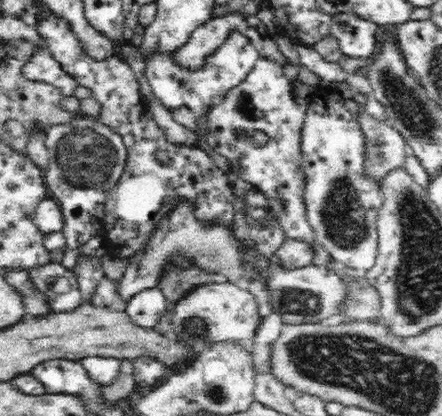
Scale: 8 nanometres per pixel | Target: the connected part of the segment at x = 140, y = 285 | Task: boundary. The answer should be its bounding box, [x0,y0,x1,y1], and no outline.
[117,196,346,324]

